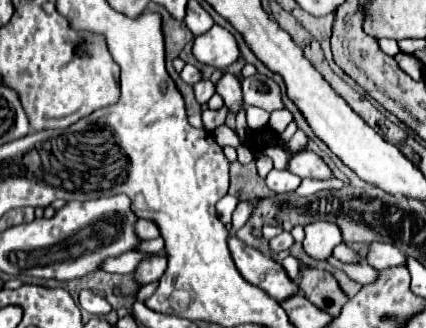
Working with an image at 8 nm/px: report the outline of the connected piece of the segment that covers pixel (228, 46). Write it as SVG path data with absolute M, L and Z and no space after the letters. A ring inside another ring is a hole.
M215 24L209 32L193 40L193 56L201 64L225 70L239 58L239 48L233 34Z

